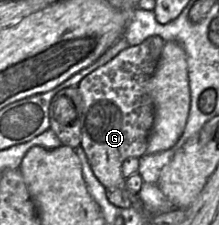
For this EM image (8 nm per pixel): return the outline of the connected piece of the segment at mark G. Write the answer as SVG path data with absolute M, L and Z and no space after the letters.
M150 36L138 45L130 45L78 84L83 102L82 112L78 116L81 124L80 145L93 173L106 189L126 188L121 171L122 163L127 158L140 158L146 154L154 122L154 104L149 94L149 80L157 68L164 42L160 36Z

